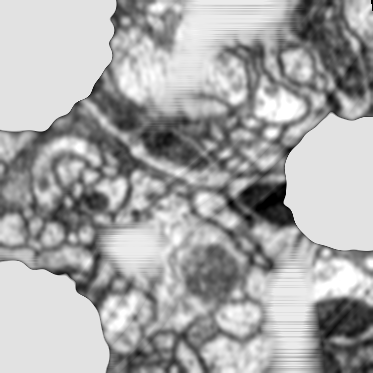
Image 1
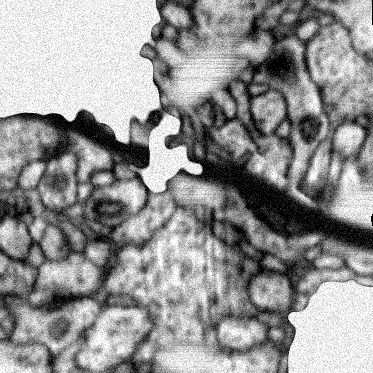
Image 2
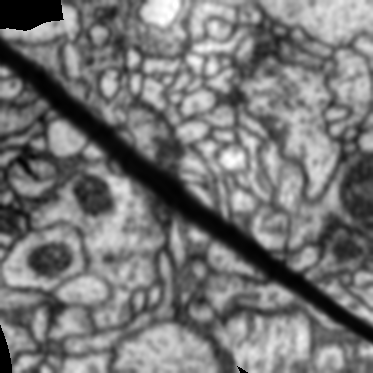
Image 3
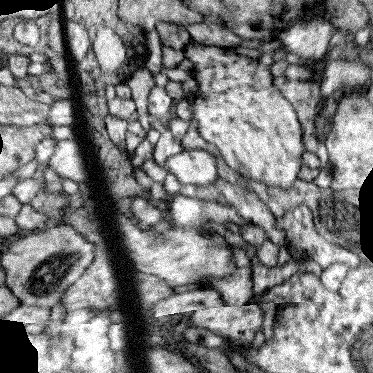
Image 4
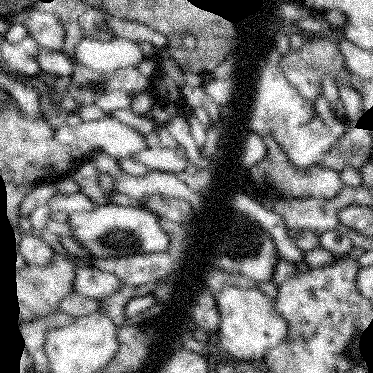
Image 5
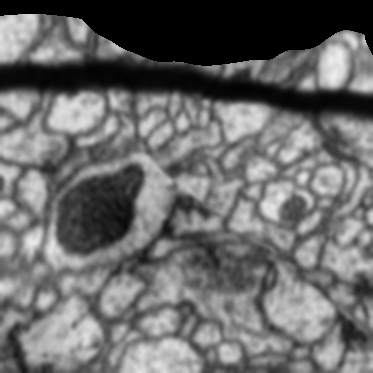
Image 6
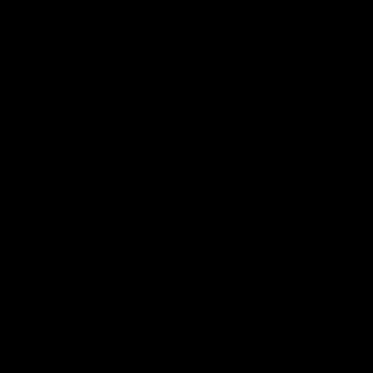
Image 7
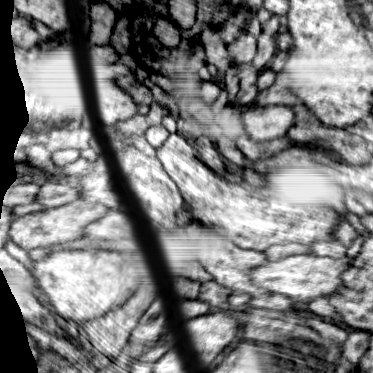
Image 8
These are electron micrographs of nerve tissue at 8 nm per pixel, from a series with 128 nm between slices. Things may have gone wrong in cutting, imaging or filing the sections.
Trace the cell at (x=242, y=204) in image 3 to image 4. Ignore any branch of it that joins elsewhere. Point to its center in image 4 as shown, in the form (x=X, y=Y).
(x=253, y=236)

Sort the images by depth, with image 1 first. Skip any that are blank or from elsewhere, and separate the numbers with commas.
1, 2, 6, 5, 8, 4, 3

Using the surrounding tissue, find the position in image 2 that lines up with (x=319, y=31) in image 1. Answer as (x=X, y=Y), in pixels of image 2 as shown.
(x=287, y=78)

